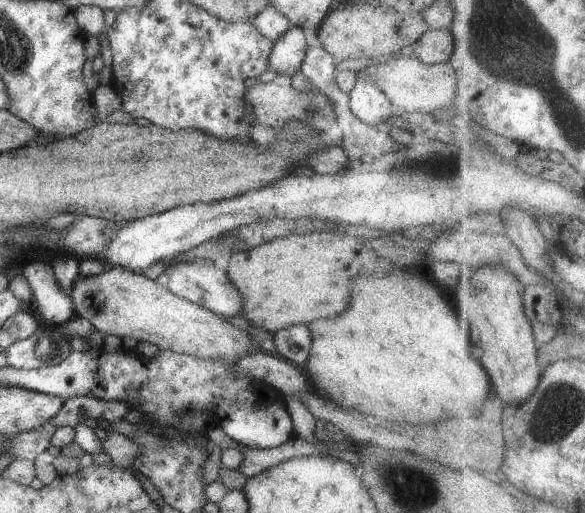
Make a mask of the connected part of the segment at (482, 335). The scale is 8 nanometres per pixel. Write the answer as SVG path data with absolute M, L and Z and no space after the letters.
M488 263L481 269L475 269L471 281L462 279L461 283L456 285L456 292L454 292L456 316L462 316L462 320L468 320L468 316L472 318L476 348L482 362L491 374L496 390L501 394L506 405L526 402L541 385L544 374L542 368L540 368L540 360L538 360L542 348L540 344L536 344L535 326L527 313L525 293L526 286L513 270L510 270L507 266L495 265L494 263Z

